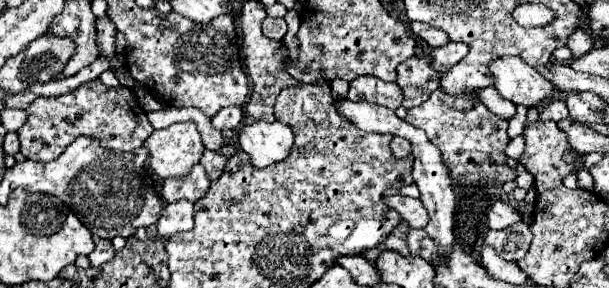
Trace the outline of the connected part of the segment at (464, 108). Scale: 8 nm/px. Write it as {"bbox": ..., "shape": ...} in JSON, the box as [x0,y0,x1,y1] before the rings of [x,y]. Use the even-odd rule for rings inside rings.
{"bbox":[406,88,516,188],"shape":[[[442,88],[434,90],[418,108],[408,110],[406,118],[416,128],[422,128],[428,140],[440,148],[442,162],[448,168],[452,186],[472,188],[484,186],[488,182],[508,182],[516,178],[516,170],[506,164],[506,144],[510,142],[506,134],[506,120],[488,112],[488,108],[478,100],[478,96],[468,90],[464,94],[446,94]]]}

